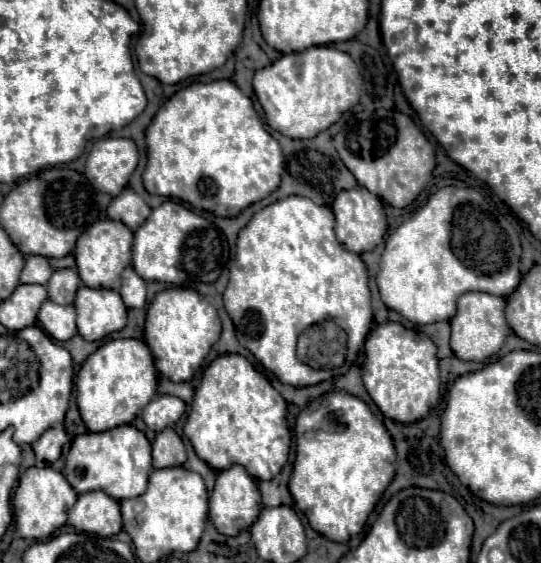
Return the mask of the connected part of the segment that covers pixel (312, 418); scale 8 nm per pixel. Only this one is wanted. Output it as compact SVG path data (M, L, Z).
M327 392L309 402L309 406L297 416L295 436L297 458L289 480L289 492L295 500L295 506L305 512L313 530L333 542L347 542L365 528L367 516L373 512L381 494L393 480L397 460L393 440L385 426L373 416L369 406L347 392Z

